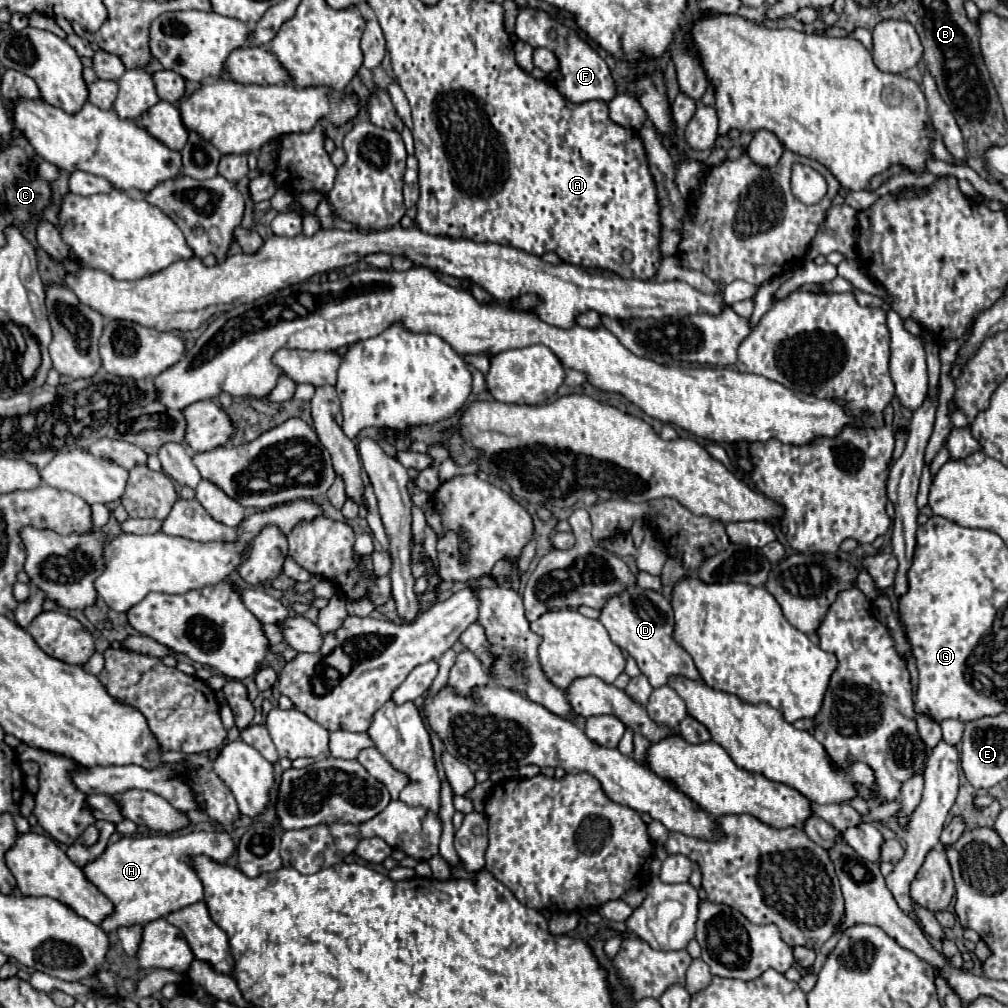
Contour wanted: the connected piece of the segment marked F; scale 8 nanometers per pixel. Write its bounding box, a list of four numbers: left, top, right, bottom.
[515,7,617,103]

